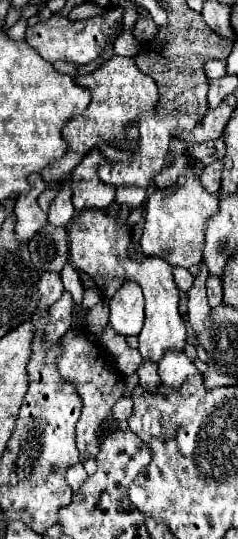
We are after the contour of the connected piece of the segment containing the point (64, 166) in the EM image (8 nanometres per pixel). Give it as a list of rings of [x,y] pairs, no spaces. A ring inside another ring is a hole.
[[[113,55],[99,69],[95,69],[87,75],[77,75],[75,83],[89,89],[91,103],[83,115],[73,117],[63,127],[63,139],[67,141],[69,147],[61,159],[49,163],[41,171],[41,177],[45,181],[61,181],[91,151],[91,147],[97,147],[103,141],[113,141],[113,139],[115,141],[133,141],[133,139],[137,139],[139,111],[151,111],[159,99],[155,81],[151,81],[151,77],[135,65],[133,57]]]

